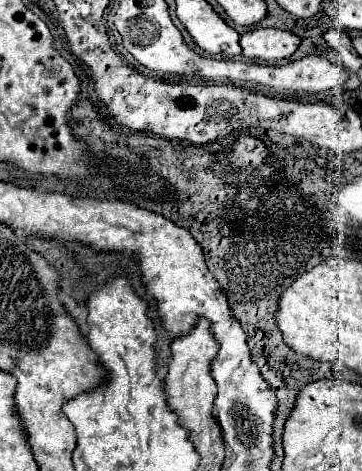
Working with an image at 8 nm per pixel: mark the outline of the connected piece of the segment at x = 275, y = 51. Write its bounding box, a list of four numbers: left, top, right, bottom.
[241,29,301,61]

